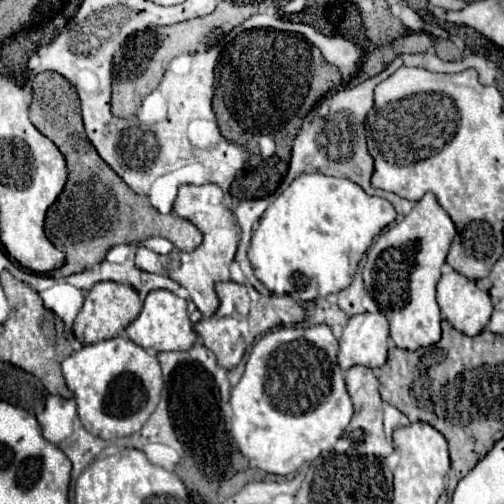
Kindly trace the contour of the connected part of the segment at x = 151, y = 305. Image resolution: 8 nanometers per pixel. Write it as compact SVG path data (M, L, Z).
M153 290L147 294L143 310L135 322L131 322L125 330L127 338L133 340L141 348L153 348L155 352L169 352L169 350L189 350L197 334L193 332L193 324L187 316L187 302L175 296L169 290Z

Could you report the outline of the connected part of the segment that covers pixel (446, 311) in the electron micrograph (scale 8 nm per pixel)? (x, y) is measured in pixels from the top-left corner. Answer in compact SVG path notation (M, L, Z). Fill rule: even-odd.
M455 270L441 276L437 284L437 304L441 316L467 336L477 336L487 326L493 312L489 294Z

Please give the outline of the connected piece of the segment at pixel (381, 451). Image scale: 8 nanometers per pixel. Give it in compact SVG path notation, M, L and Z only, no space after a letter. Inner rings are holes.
M355 366L347 370L345 386L347 386L347 392L355 408L355 414L347 426L347 436L353 440L353 446L361 454L373 454L377 458L387 458L393 452L393 446L387 442L385 432L383 432L383 408L381 408L381 396L379 396L379 380L371 372L371 368Z

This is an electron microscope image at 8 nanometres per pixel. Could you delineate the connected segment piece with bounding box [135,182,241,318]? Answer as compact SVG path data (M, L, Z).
M207 182L197 185L189 184L189 186L181 186L181 188L179 188L179 194L177 194L177 200L175 200L175 206L173 206L173 210L177 212L177 216L183 216L183 218L187 218L189 222L197 224L197 228L203 232L203 242L201 242L201 246L195 248L195 250L191 252L173 251L171 254L160 255L151 252L151 250L147 250L145 246L139 244L135 256L135 266L141 268L141 270L145 270L145 272L151 272L151 274L169 276L169 278L173 278L177 284L181 284L183 288L187 288L189 298L195 302L195 306L199 308L199 312L207 318L207 316L211 316L211 314L217 310L217 306L219 306L219 298L217 298L217 294L215 294L215 282L229 280L229 264L231 264L233 258L235 258L235 250L237 250L237 242L239 242L239 236L237 236L237 224L235 224L235 220L233 220L233 212L231 212L231 210L235 212L234 214L236 217L239 217L241 199L236 199L229 191L231 204L235 204L235 208L229 208L229 206L225 204L225 192L223 192L221 188L217 188L217 185L201 186L205 184L211 183Z

